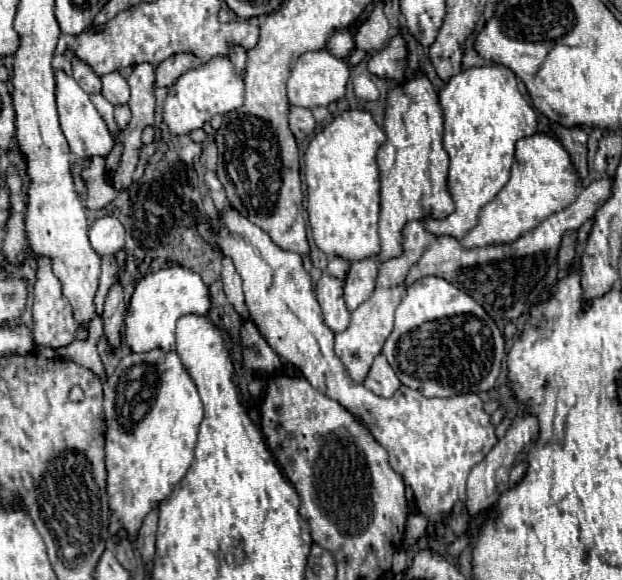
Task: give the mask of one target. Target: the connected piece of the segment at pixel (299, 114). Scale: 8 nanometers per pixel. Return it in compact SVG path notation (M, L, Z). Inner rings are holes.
M291 107L289 109L289 129L297 141L311 135L315 129L315 119L313 119L311 111L303 109L303 107Z

